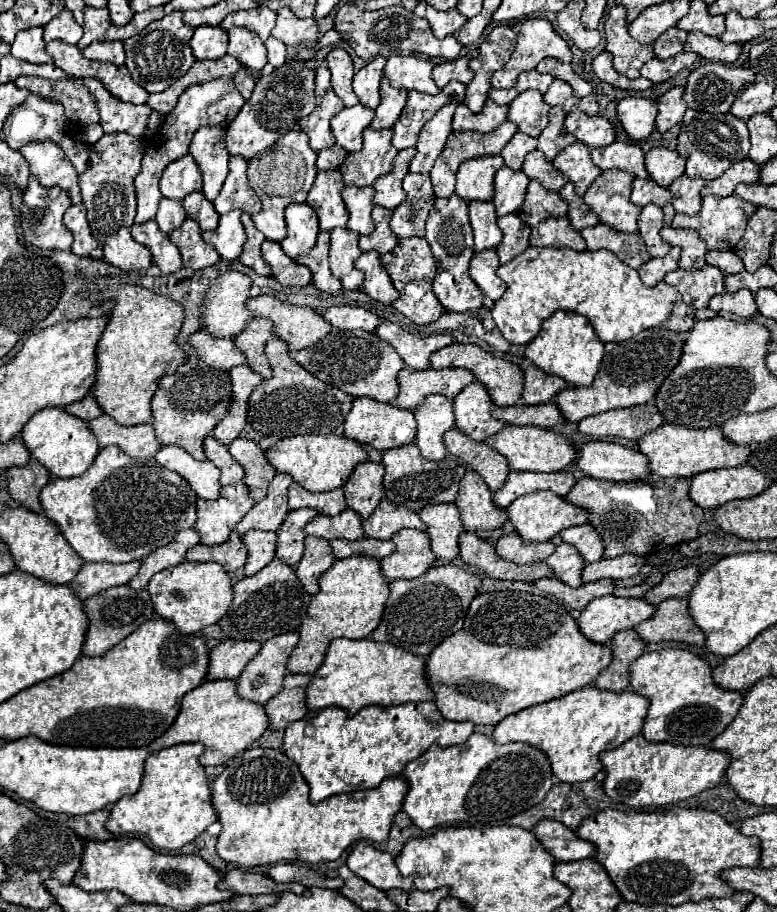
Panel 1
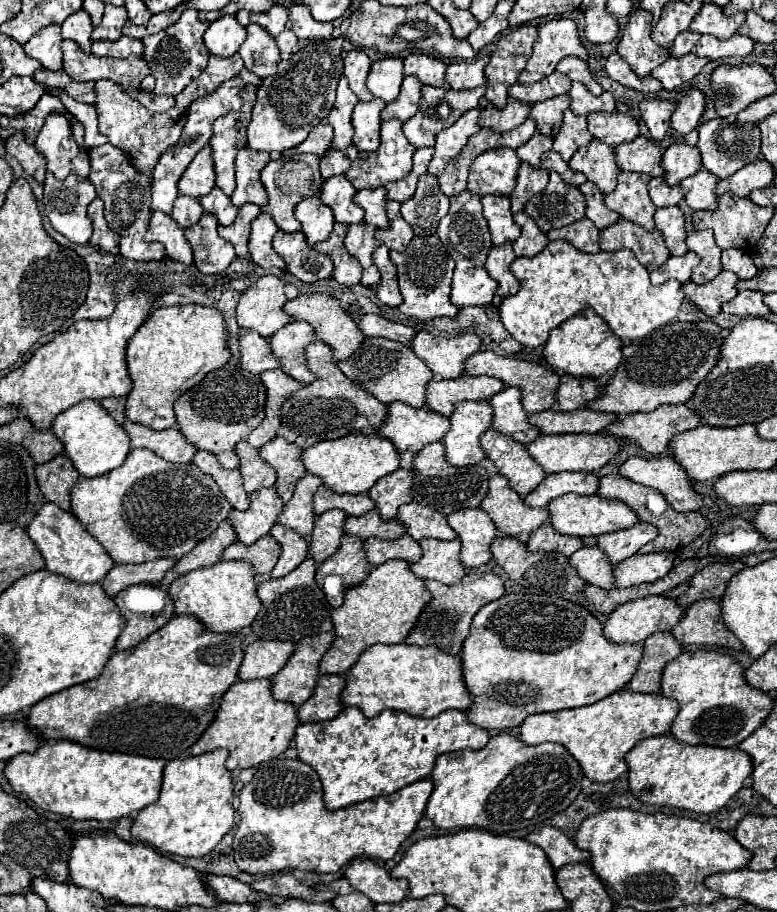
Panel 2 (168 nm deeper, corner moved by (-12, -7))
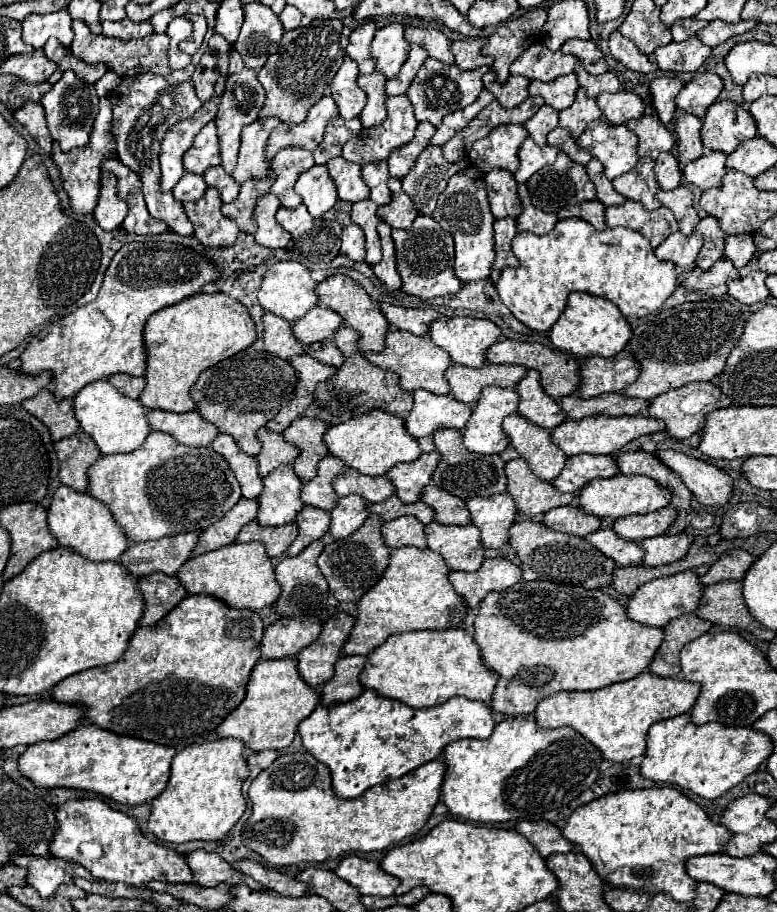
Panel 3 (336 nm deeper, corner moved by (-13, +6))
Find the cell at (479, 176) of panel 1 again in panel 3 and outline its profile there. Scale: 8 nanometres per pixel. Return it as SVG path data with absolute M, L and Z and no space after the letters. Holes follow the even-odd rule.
M499 125L497 129L493 129L493 133L489 133L489 137L483 137L471 147L469 161L483 173L489 173L495 167L515 173L519 167L517 151L527 137L529 133L523 125Z

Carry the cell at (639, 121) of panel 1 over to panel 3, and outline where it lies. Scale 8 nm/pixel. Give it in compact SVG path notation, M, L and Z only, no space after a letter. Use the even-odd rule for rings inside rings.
M657 77L651 81L653 107L663 125L667 125L673 119L673 113L677 109L675 97L679 95L681 89L683 89L683 81L675 77Z

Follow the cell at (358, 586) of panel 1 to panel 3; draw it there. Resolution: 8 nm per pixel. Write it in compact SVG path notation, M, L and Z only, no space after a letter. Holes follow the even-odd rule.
M417 547L391 549L391 563L385 569L385 575L359 601L357 623L351 631L351 637L343 653L369 655L373 649L383 645L387 637L405 631L419 631L419 629L443 631L463 627L469 609L465 605L465 599L461 599L461 595L455 593L447 577L449 573L451 569L447 567L445 559L431 549L417 549Z

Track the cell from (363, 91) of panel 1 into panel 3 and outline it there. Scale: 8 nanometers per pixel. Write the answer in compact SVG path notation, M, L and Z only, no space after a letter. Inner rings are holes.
M389 23L377 29L371 45L371 53L377 61L377 71L383 73L387 79L393 79L403 63L407 61L409 43L403 37L405 27L401 23Z

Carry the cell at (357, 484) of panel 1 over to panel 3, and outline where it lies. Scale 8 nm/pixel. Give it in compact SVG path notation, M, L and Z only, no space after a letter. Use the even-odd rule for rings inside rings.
M423 453L413 463L397 463L387 471L387 477L397 487L397 497L403 503L415 503L421 499L425 485L431 481L433 471L439 465L439 453Z

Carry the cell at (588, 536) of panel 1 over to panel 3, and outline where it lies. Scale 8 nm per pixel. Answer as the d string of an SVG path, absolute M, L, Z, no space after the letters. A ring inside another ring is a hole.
M663 507L657 509L649 515L629 515L629 517L621 517L615 521L613 529L623 537L623 539L647 539L647 537L655 537L665 533L673 521L677 519L677 511L673 507Z

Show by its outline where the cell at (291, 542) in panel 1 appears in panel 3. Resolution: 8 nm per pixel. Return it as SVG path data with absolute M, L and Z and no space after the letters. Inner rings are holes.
M357 495L341 497L337 507L331 511L331 529L329 529L331 537L341 539L355 533L363 525L363 521L369 517L367 505L369 503Z

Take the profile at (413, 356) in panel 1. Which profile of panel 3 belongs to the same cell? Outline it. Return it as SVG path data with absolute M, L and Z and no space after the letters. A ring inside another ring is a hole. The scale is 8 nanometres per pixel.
M441 317L431 323L429 337L453 357L455 365L485 367L487 349L497 343L501 329L487 319Z

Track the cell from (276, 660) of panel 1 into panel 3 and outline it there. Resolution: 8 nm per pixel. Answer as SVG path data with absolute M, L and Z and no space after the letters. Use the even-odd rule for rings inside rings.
M337 613L325 621L323 631L315 643L299 653L299 675L311 685L321 687L335 673L335 661L341 657L343 645L355 625L355 617L349 613Z

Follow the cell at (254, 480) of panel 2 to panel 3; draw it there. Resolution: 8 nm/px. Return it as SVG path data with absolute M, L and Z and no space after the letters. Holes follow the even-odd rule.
M259 429L259 441L263 445L261 453L255 457L259 461L259 475L265 477L279 465L291 465L297 459L297 447L283 441L281 433L269 429Z

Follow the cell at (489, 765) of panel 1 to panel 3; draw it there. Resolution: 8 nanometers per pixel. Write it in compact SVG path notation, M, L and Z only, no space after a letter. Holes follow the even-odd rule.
M521 715L521 717L509 717L501 723L495 725L495 731L489 739L459 739L455 743L449 743L443 751L443 757L445 757L445 763L447 763L447 773L445 773L445 781L443 781L443 787L441 787L441 795L443 795L443 803L447 805L449 813L451 815L457 815L457 817L463 817L467 821L473 821L473 823L503 823L503 821L511 821L511 819L539 819L539 815L543 815L545 811L551 811L551 809L563 809L565 805L569 805L573 799L577 799L583 791L587 791L599 777L599 765L603 761L603 755L601 751L591 743L587 741L583 735L579 735L575 729L571 727L557 727L557 729L543 729L539 725L535 725L535 717L533 715Z

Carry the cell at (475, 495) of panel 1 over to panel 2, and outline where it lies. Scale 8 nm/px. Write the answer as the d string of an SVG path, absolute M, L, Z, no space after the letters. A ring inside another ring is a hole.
M500 474L490 478L488 494L480 508L490 514L502 536L518 536L522 532L530 534L548 522L548 512L544 508L528 508Z

